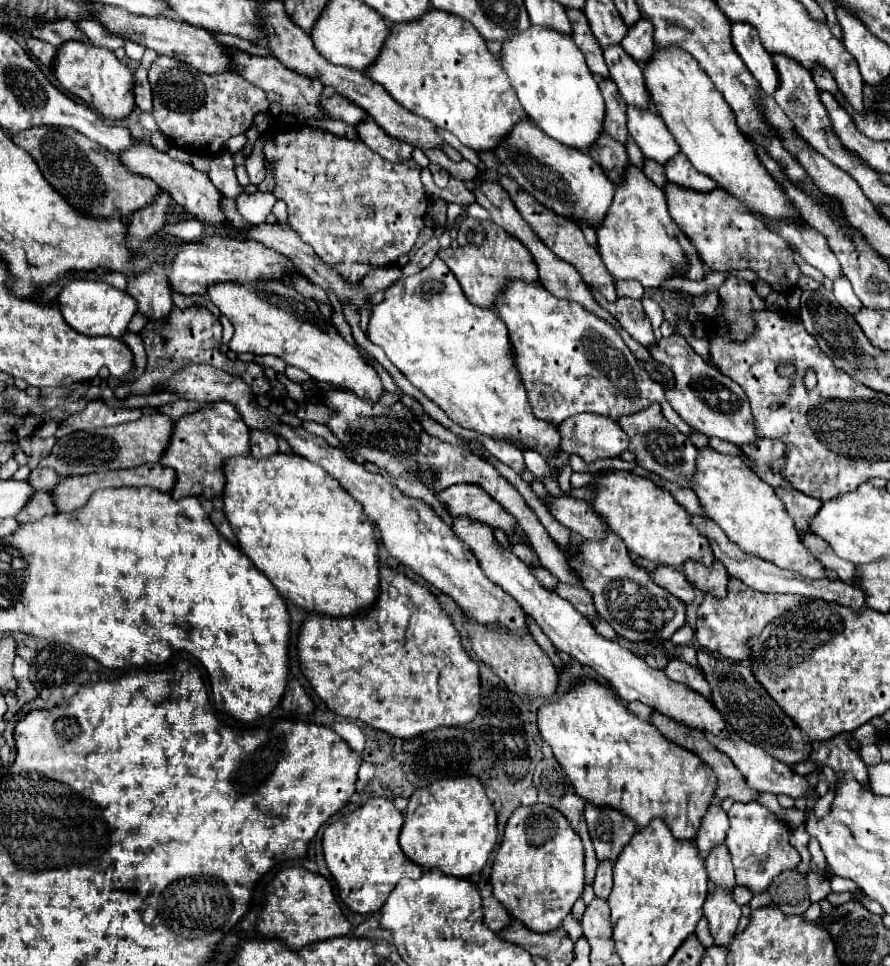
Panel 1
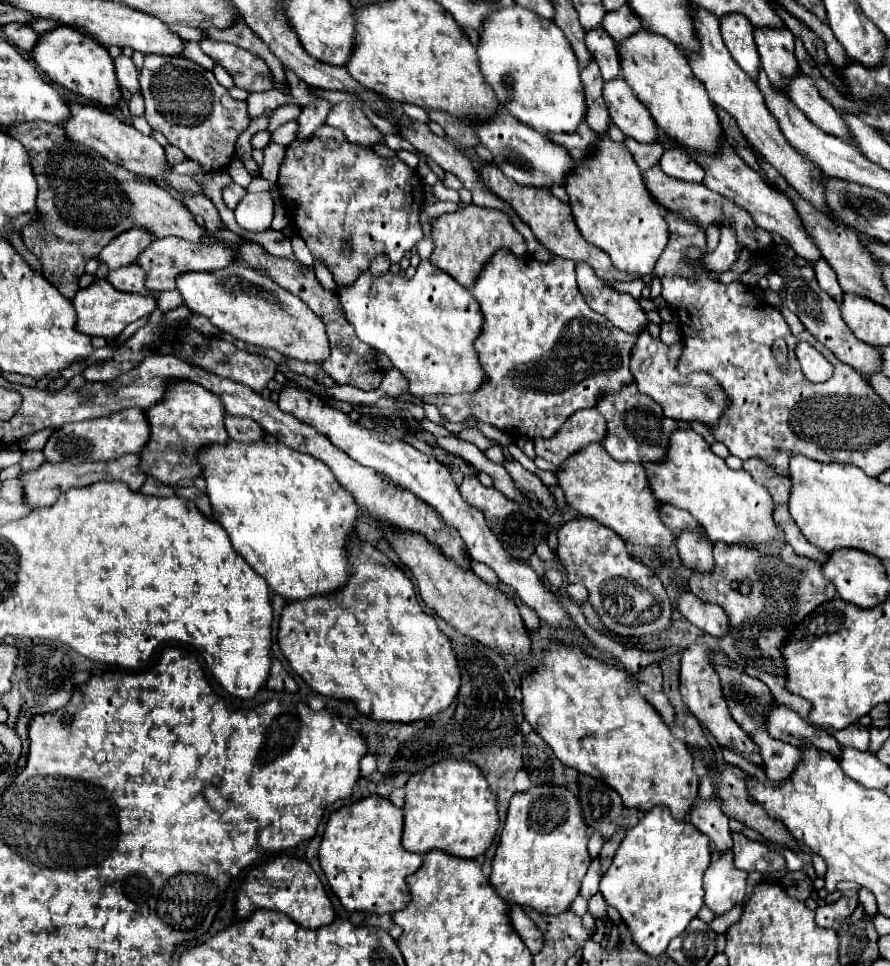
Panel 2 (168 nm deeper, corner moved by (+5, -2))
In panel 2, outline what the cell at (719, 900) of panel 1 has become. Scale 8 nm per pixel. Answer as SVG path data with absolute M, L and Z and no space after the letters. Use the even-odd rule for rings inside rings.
M731 850L715 854L711 866L705 872L703 888L705 888L705 904L717 916L731 910L745 898L747 872L735 868Z

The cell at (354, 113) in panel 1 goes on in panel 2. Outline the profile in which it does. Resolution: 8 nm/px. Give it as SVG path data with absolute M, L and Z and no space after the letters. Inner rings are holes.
M313 102L313 106L305 106L305 110L301 110L297 122L299 122L299 130L297 130L297 140L307 142L317 128L321 128L325 124L325 120L329 114L329 102Z

